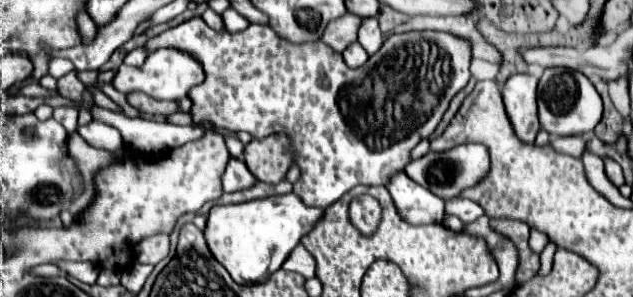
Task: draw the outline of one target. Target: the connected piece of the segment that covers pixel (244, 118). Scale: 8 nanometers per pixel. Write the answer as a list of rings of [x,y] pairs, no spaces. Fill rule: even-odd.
[[[193,17],[157,37],[151,37],[143,47],[149,53],[163,47],[177,49],[201,63],[205,83],[195,85],[189,91],[191,117],[195,125],[209,123],[215,129],[247,131],[253,139],[265,139],[271,133],[287,133],[295,151],[295,163],[301,167],[301,177],[293,185],[293,191],[309,207],[323,209],[357,185],[389,185],[391,177],[403,171],[411,161],[411,149],[417,145],[417,133],[419,139],[431,137],[451,99],[467,85],[471,77],[469,43],[437,31],[391,35],[385,39],[381,51],[371,55],[369,61],[357,69],[349,69],[341,53],[333,51],[321,41],[291,47],[291,43],[283,43],[283,39],[279,39],[267,25],[251,23],[245,31],[227,33],[211,29],[201,17]],[[411,61],[415,65],[413,71],[419,71],[419,77],[413,71],[407,71]],[[389,93],[401,93],[401,101],[393,105],[393,111],[389,111]]]

